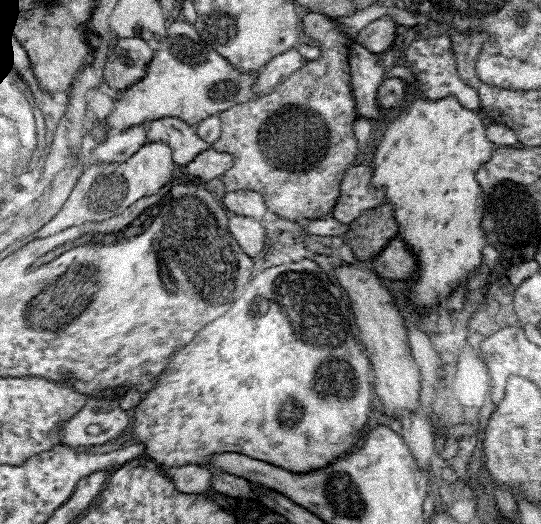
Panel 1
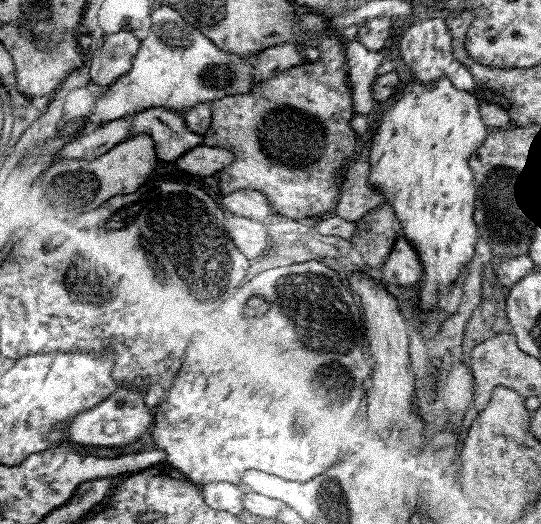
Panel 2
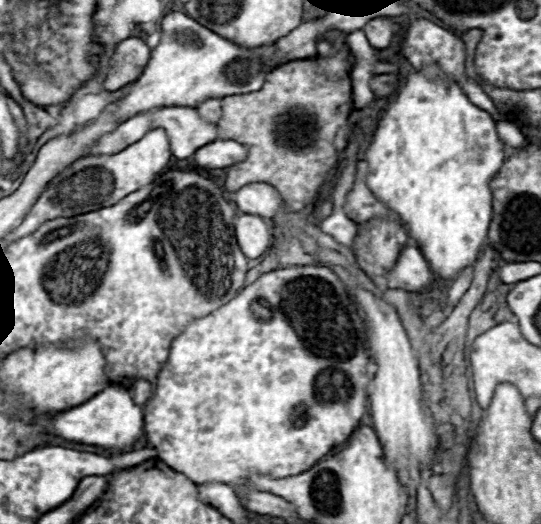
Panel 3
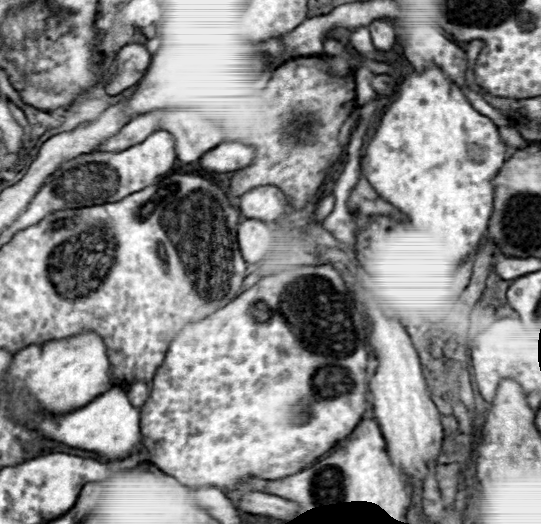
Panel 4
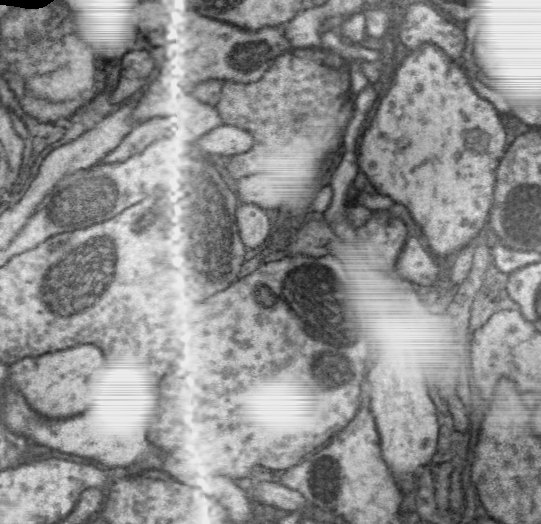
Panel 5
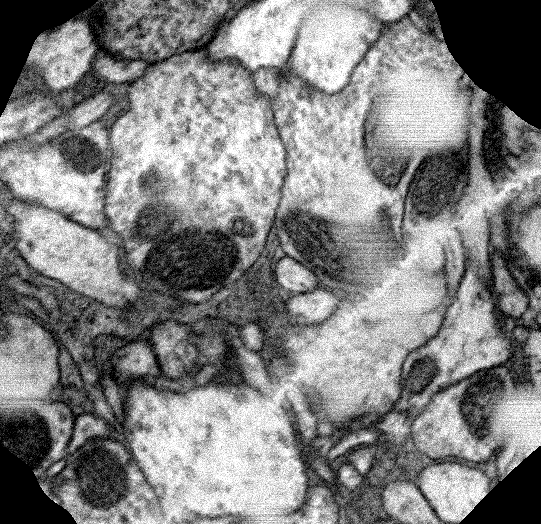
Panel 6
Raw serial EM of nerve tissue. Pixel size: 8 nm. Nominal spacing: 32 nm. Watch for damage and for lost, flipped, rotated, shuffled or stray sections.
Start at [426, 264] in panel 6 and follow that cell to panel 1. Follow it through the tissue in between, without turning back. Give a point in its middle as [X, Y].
[101, 193]

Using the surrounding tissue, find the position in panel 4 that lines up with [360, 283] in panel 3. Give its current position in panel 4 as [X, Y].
[359, 279]

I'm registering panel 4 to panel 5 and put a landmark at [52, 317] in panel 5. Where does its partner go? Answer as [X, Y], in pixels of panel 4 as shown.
[58, 299]

